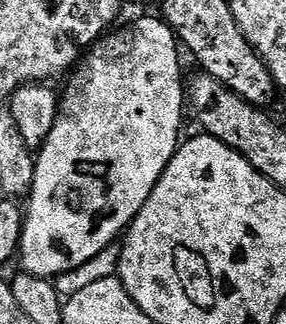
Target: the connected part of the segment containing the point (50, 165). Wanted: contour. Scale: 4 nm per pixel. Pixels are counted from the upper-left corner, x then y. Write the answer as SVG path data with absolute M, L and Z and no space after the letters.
M155 16L155 18L138 18L127 30L117 30L115 29L99 38L89 53L79 61L73 73L69 75L69 78L71 77L70 83L67 84L66 91L63 89L60 94L58 123L52 128L52 132L48 135L48 140L43 144L42 149L37 151L36 180L30 189L28 199L30 207L27 205L24 210L22 244L20 247L21 269L32 276L54 280L59 274L80 269L82 265L88 263L88 260L92 260L97 253L115 245L123 231L129 227L132 219L138 215L140 208L144 208L148 196L152 196L152 188L156 188L164 168L170 163L172 156L179 148L178 129L182 126L182 110L184 114L184 78L182 82L182 66L178 63L180 43L175 38L174 31L158 16Z

